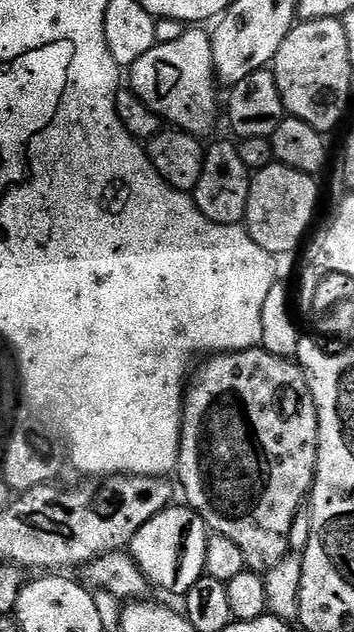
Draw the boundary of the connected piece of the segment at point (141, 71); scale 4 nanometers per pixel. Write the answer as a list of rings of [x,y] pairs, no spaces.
[[[190,27],[180,39],[172,43],[157,44],[148,51],[148,55],[140,55],[134,65],[129,66],[130,81],[129,88],[140,100],[146,104],[163,122],[171,121],[175,130],[183,133],[190,133],[192,136],[202,139],[205,133],[210,133],[214,129],[214,124],[218,121],[218,89],[214,75],[214,60],[212,59],[211,34],[206,33],[202,27]]]

